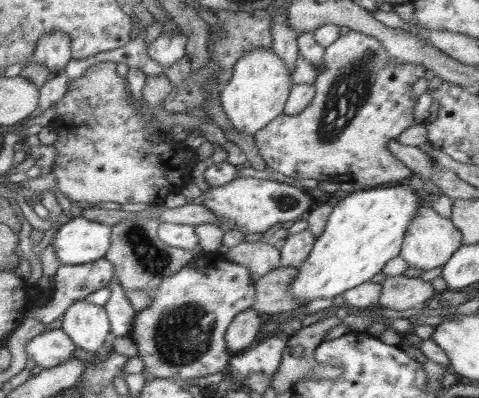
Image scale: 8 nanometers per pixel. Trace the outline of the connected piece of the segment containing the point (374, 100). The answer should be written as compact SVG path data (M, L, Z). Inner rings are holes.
M352 30L324 48L324 64L326 67L317 73L315 95L310 105L299 115L280 115L253 136L262 160L284 176L298 180L314 179L319 183L336 182L340 185L348 182L361 189L408 181L412 171L391 155L386 143L415 124L413 105L416 100L412 98L412 84L427 73L425 67L405 62L394 65L378 39Z

